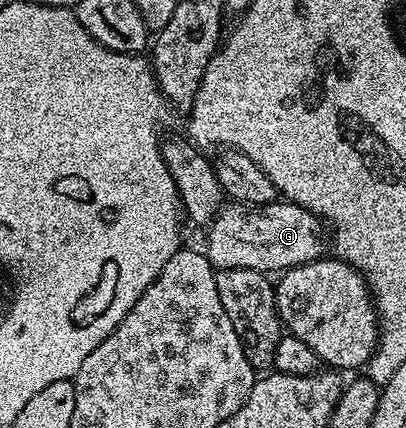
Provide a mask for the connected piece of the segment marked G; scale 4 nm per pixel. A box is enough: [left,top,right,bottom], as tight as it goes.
[205,200,329,272]

